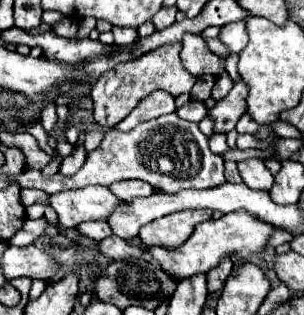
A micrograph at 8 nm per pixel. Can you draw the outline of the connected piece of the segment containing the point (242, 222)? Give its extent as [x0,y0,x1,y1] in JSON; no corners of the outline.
[127,211,275,277]

